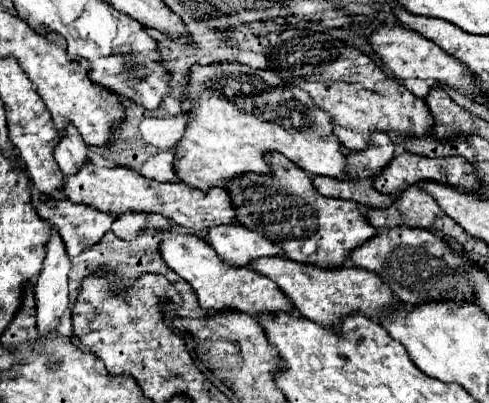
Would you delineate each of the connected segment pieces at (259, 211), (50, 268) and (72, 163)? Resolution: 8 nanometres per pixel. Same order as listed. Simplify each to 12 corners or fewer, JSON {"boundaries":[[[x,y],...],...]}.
{"boundaries":[[[279,152],[225,190],[239,224],[289,260],[337,268],[375,236]],[[55,228],[35,282],[37,328],[57,328],[69,306],[69,256]],[[73,128],[53,148],[65,176],[87,162],[87,144]]]}

